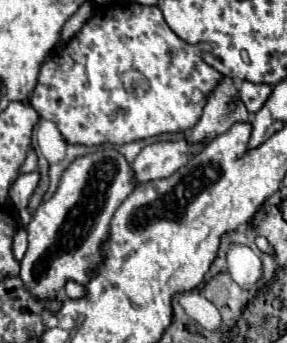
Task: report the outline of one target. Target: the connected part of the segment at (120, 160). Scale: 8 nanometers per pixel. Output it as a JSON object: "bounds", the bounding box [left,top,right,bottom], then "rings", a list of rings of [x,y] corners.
{"bounds":[19,149,135,301],"rings":[[[99,149],[95,153],[77,157],[63,171],[55,195],[49,201],[43,201],[33,211],[33,219],[27,225],[29,245],[27,245],[25,257],[21,259],[19,277],[25,283],[25,289],[35,299],[51,301],[53,297],[59,295],[59,291],[65,287],[67,281],[75,281],[81,285],[85,285],[85,281],[89,281],[89,271],[101,261],[99,247],[105,241],[105,237],[109,235],[109,221],[111,221],[117,205],[121,205],[121,201],[125,201],[125,197],[129,197],[129,193],[133,189],[135,189],[135,181],[133,181],[131,163],[117,149]]]}

